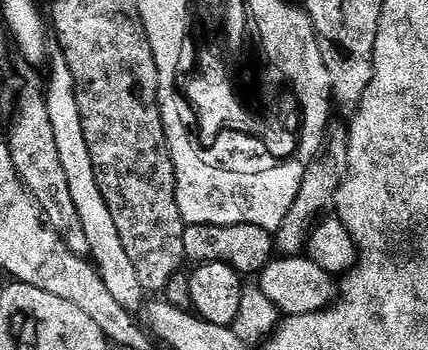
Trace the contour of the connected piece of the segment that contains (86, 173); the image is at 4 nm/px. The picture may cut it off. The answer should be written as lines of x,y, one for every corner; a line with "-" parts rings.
57,55
55,59
53,57
52,63
53,66
49,69
49,85
47,81
44,86
47,115
51,115
51,127
55,130
55,144
67,178
67,188
71,191
71,199
75,202
76,209
79,210
83,231
87,234
89,257
97,274
103,279
107,291
115,295
115,303
130,311
140,310
146,304
147,294
139,283
139,275
136,274
135,266
123,247
123,239
119,239
115,219
111,216
111,211
107,211
107,199
103,199
103,191
99,191
95,163
91,163
87,135
83,135
83,119
79,115
73,72
63,55

